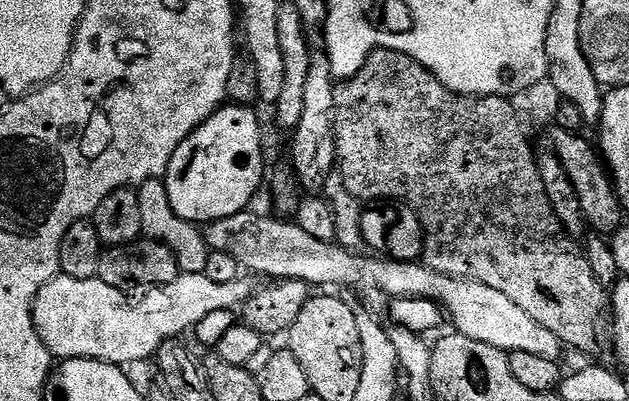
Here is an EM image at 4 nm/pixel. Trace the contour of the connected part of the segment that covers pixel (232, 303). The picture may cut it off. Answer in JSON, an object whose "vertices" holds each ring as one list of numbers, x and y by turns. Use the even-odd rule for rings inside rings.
{"vertices":[[181,273,177,279,170,281,165,287,149,287,143,292,141,299,131,299,131,294,119,291,116,287,106,285,101,279,75,279,66,274,59,274,51,279,38,293,32,302,32,320,38,337,42,337,42,345,51,353,53,360,65,359,97,359,103,363,129,365,140,363,143,359,151,360,156,351,168,339,180,337,183,331,191,332,204,317,219,310,235,312,243,307,251,297,253,284,241,277,218,285,218,281,210,281,203,275,186,275]]}

